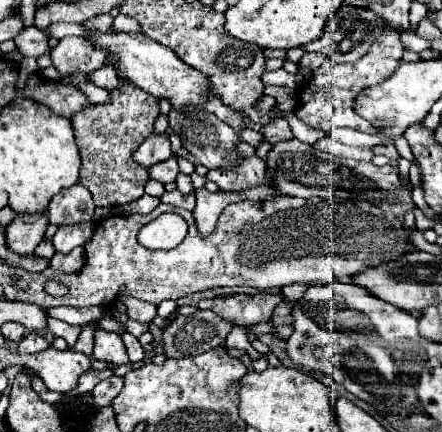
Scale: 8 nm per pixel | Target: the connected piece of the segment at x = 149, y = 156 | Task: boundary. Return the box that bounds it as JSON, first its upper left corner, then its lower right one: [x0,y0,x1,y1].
[134,135,172,167]

